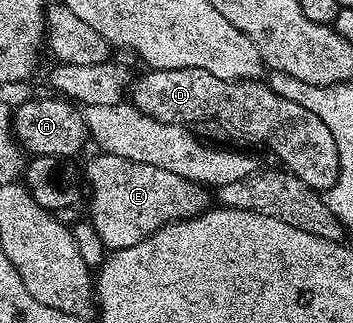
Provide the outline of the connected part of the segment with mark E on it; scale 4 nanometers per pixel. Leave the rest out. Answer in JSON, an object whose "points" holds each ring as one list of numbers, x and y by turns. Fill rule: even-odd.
{"points":[[96,152,96,157,87,165,85,185,91,188,91,225,108,250,114,251,133,247,138,241,150,237,152,233,170,225,172,221,187,221,191,217,198,217,200,213,207,212,212,204,213,197,203,185,182,178,161,167,150,166,147,163,131,162,118,155]]}

